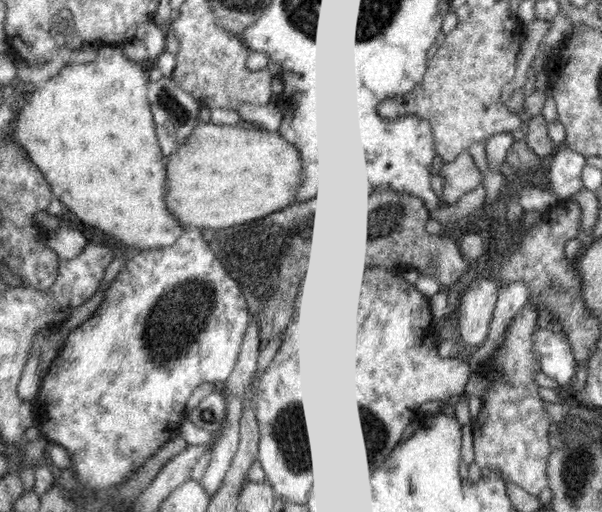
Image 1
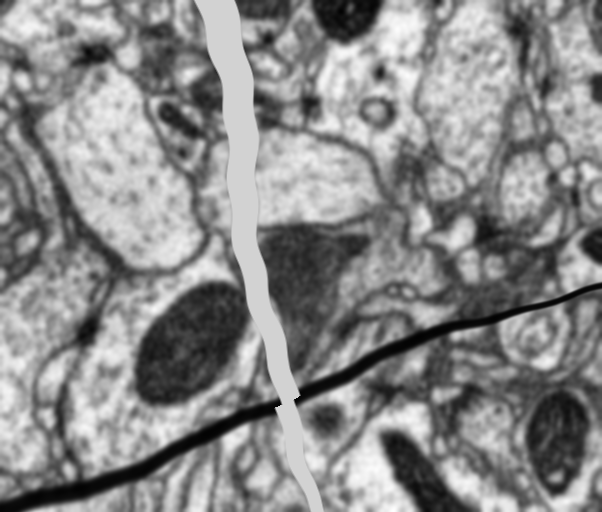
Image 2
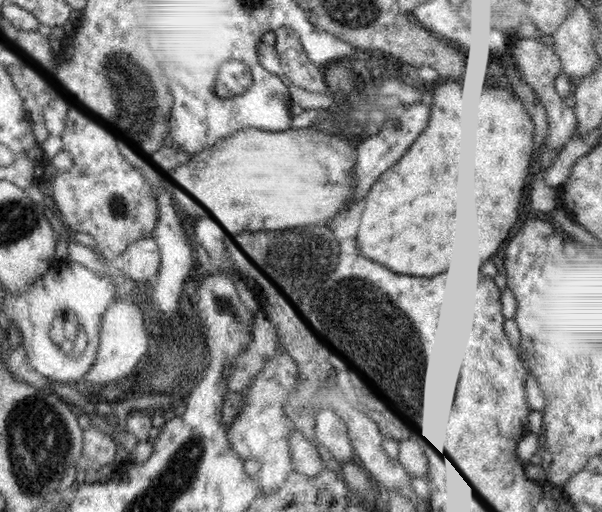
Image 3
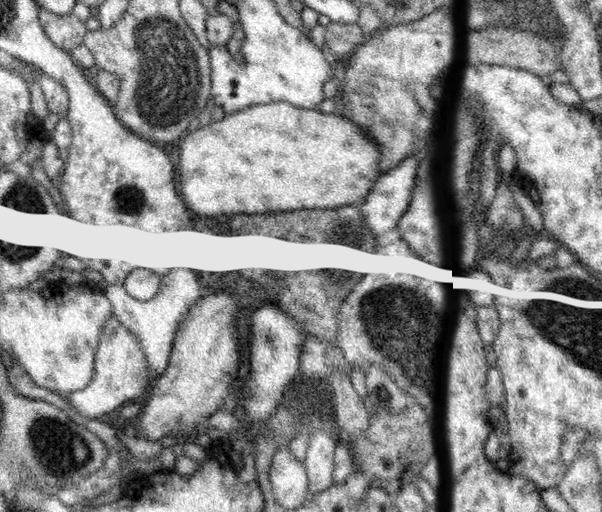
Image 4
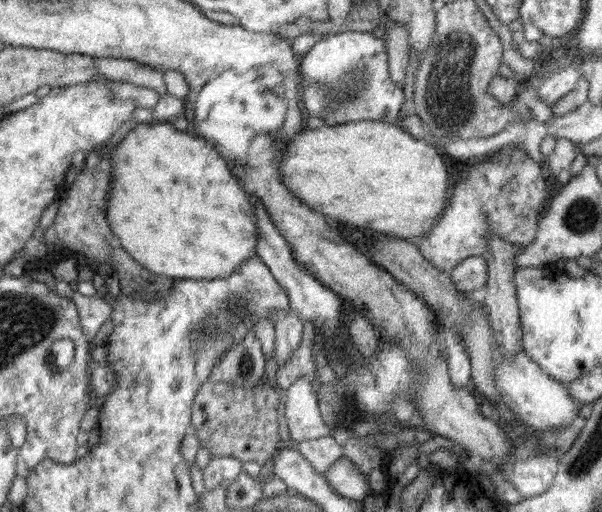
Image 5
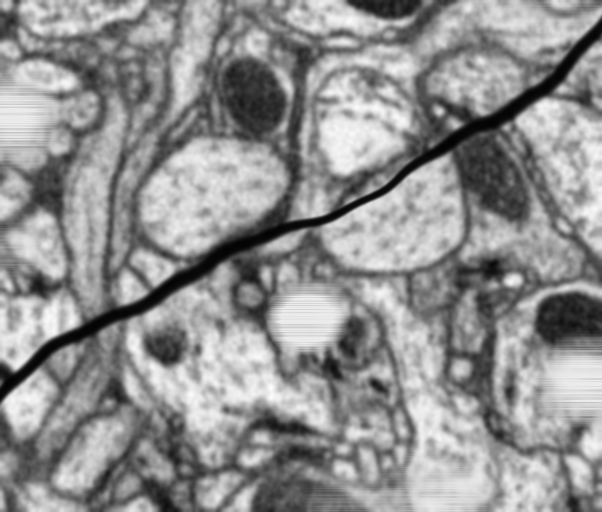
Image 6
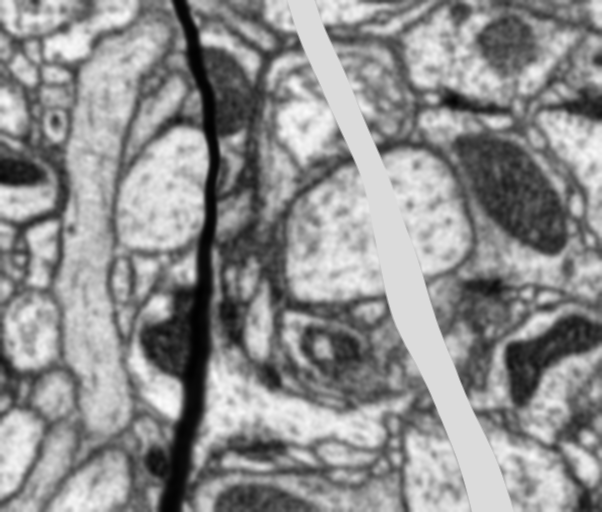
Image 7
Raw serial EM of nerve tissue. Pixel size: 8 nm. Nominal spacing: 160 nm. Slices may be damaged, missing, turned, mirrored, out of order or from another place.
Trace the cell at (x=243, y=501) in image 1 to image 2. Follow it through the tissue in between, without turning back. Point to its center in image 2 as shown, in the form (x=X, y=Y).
(x=259, y=480)

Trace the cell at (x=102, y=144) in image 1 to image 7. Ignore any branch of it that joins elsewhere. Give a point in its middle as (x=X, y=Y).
(x=363, y=231)

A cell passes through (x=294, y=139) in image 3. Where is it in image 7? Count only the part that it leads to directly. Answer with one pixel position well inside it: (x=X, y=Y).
(x=185, y=177)

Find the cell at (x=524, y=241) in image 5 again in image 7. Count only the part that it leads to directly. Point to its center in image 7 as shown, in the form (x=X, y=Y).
(x=148, y=269)

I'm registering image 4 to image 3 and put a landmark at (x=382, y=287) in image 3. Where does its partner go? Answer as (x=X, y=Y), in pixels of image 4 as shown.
(x=435, y=287)

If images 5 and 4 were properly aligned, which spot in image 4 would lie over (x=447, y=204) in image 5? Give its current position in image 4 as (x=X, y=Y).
(x=166, y=185)

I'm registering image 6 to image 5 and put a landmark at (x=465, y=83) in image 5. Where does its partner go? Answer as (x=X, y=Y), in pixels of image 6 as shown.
(x=141, y=91)

